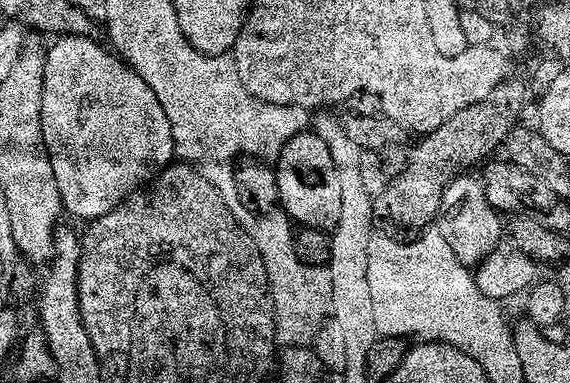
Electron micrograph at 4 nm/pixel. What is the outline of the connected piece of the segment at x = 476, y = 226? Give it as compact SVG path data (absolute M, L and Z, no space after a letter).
M474 175L458 177L444 191L444 203L438 212L436 228L448 239L448 247L452 247L452 255L460 259L460 263L467 267L481 265L492 251L504 241L504 221L498 210L492 207L486 194L486 186Z

